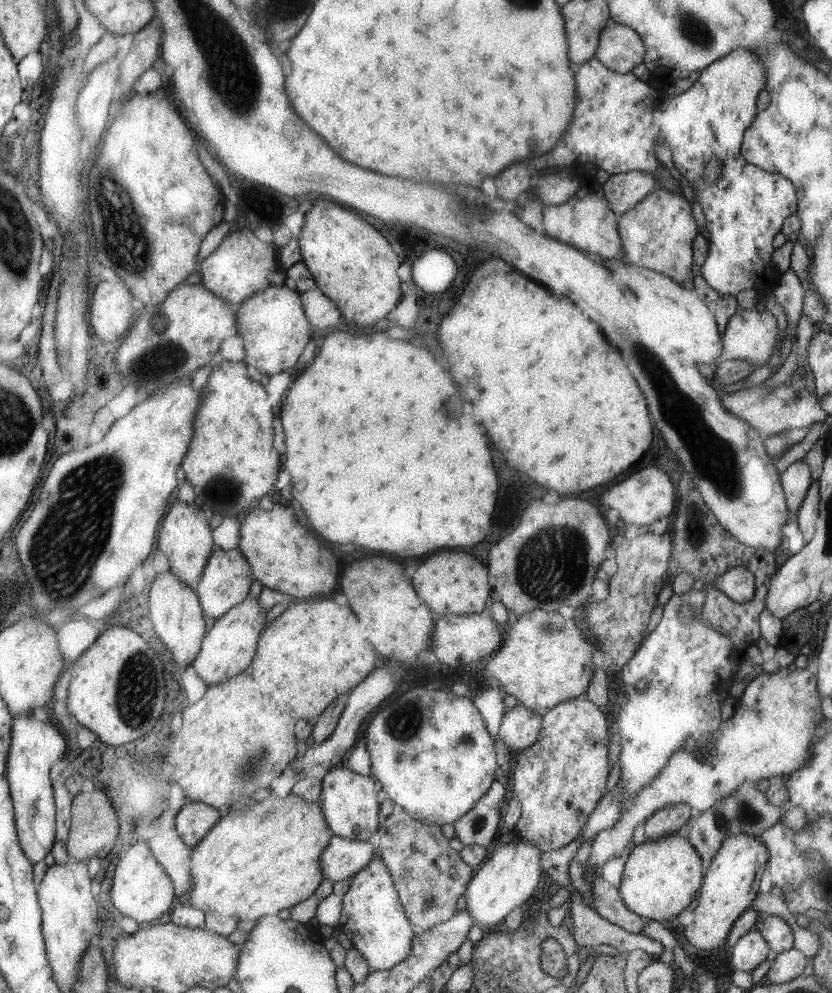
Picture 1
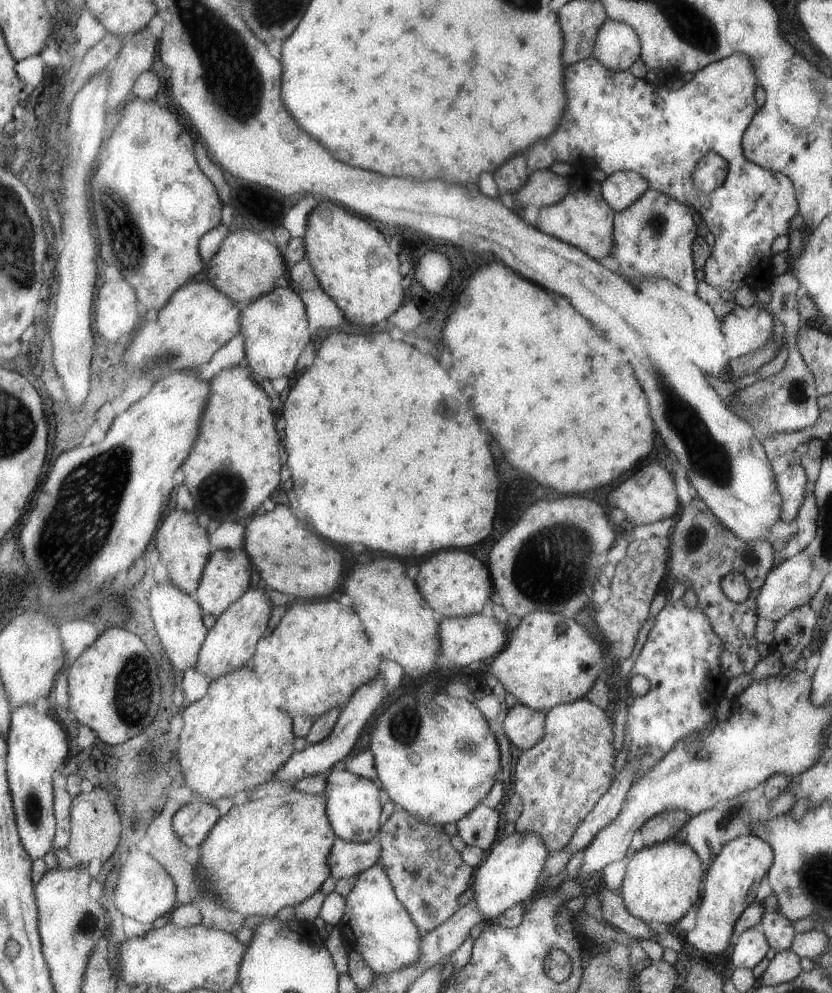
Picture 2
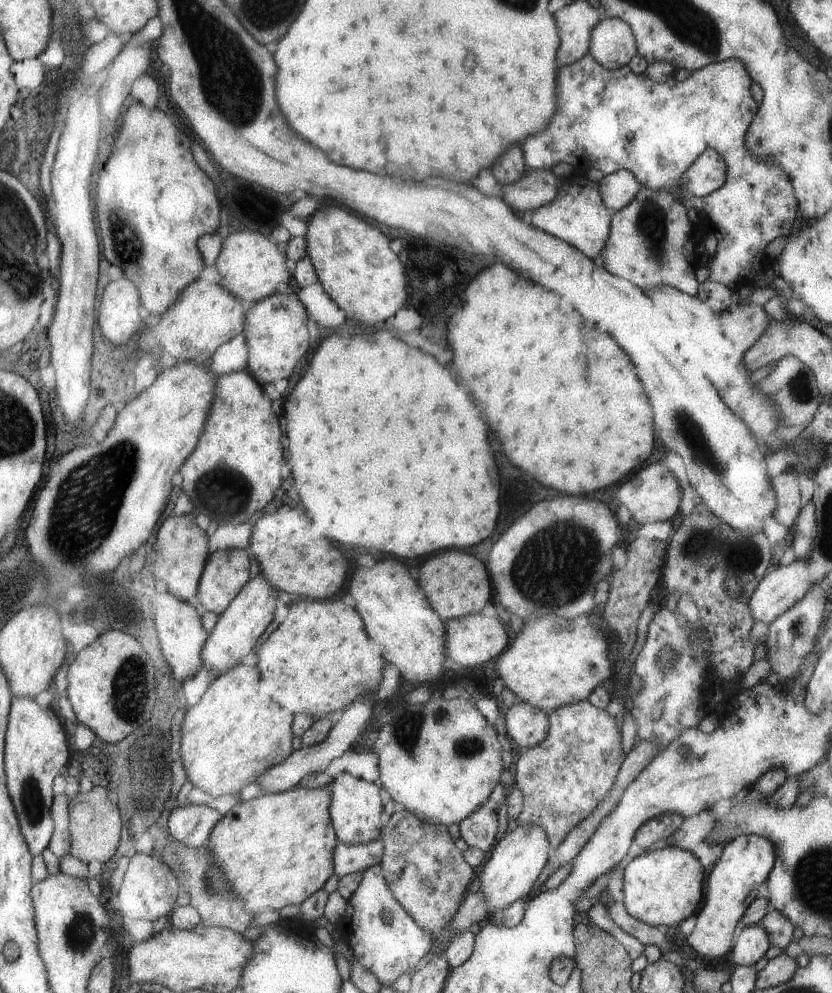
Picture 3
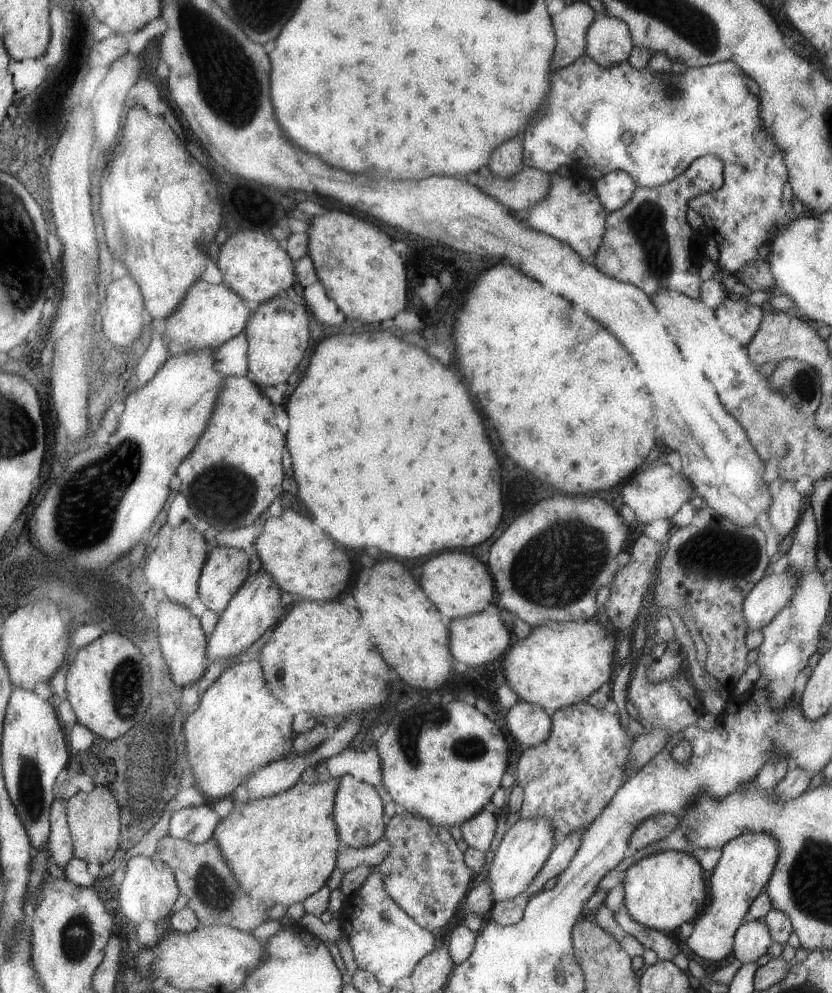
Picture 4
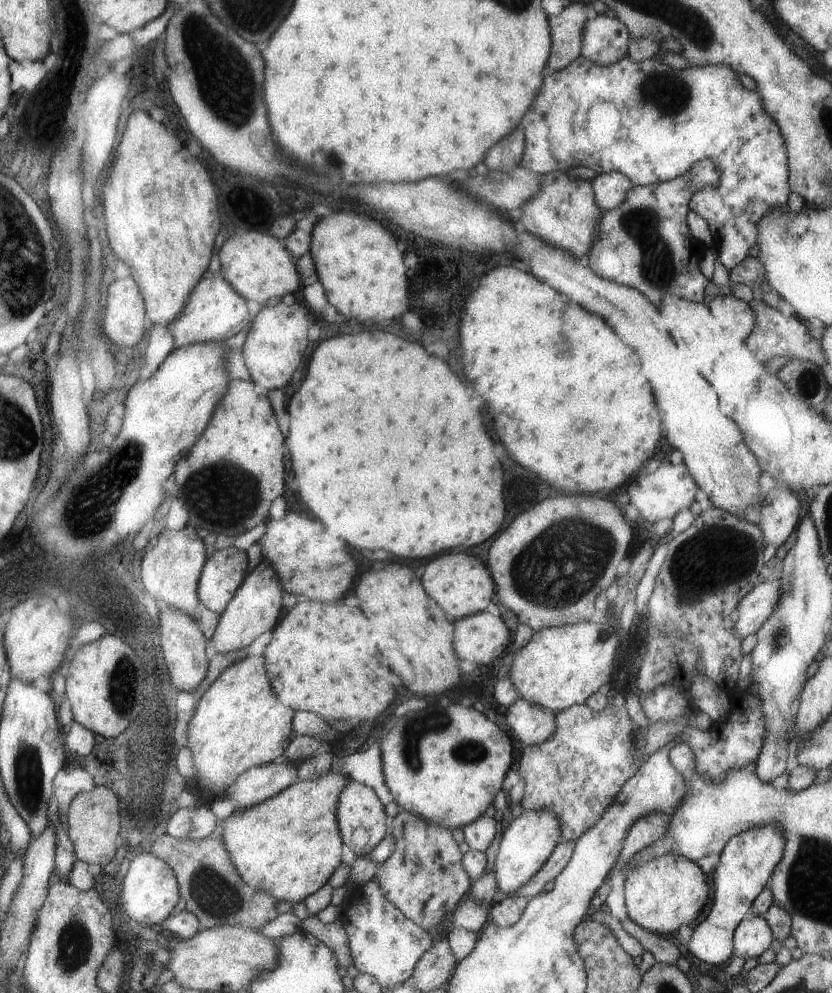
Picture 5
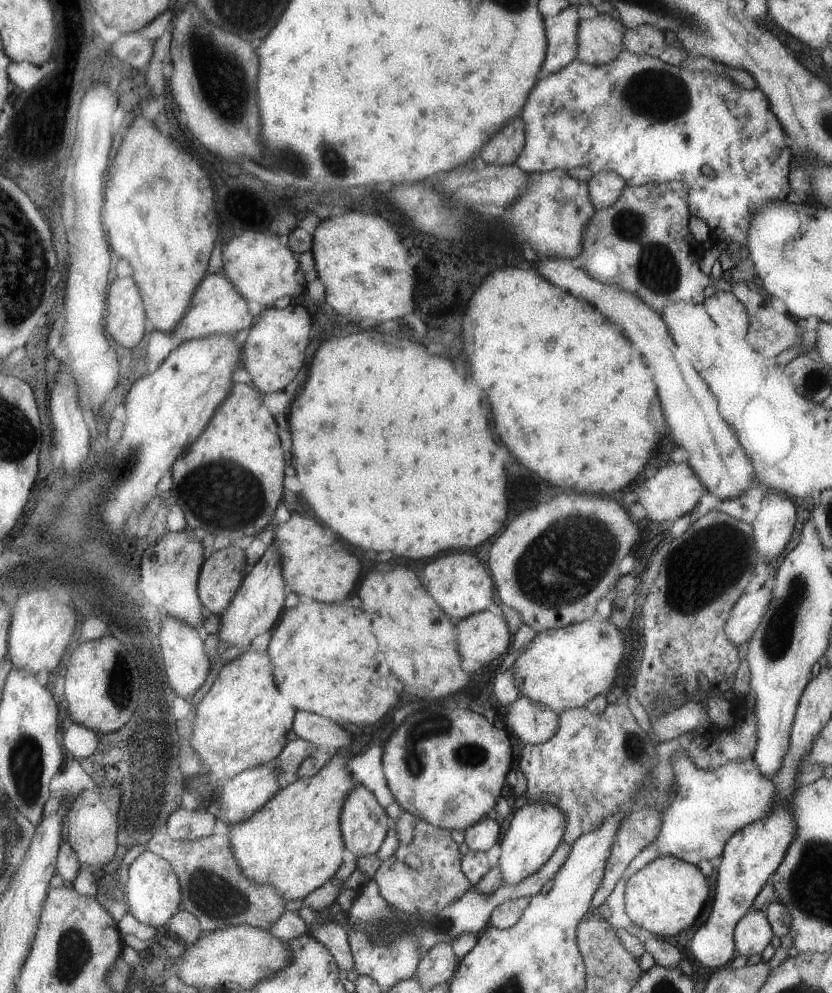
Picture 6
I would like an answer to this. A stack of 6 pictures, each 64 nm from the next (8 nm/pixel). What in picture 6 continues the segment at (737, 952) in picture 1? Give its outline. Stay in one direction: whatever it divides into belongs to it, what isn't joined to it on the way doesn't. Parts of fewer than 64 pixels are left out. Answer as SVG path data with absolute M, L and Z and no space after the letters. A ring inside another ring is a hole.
M749 910L735 926L735 948L741 956L761 956L763 948L769 944L773 936L771 924L767 922L763 912Z

